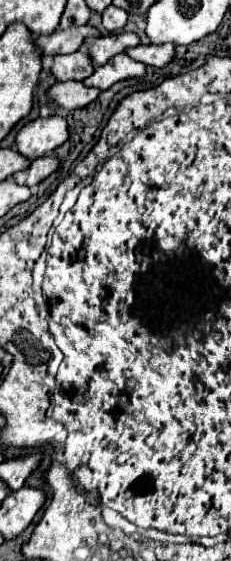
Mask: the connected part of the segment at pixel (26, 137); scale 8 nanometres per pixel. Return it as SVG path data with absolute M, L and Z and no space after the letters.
M49 116L49 118L37 118L23 126L17 134L17 150L29 158L41 158L47 152L53 152L69 138L67 122L61 116Z

